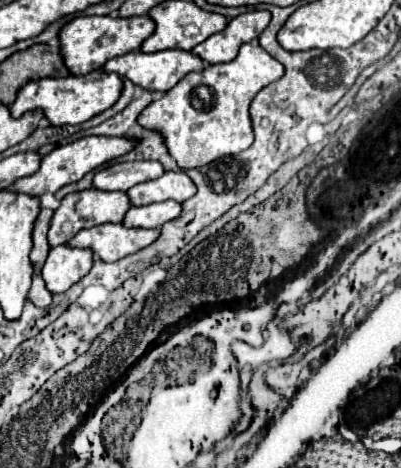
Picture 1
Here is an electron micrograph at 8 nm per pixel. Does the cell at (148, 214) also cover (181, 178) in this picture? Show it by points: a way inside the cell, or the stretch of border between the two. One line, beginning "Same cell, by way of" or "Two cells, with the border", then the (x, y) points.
Two cells, with the border (132, 206), (150, 205), (168, 200), (178, 201), (182, 204)

